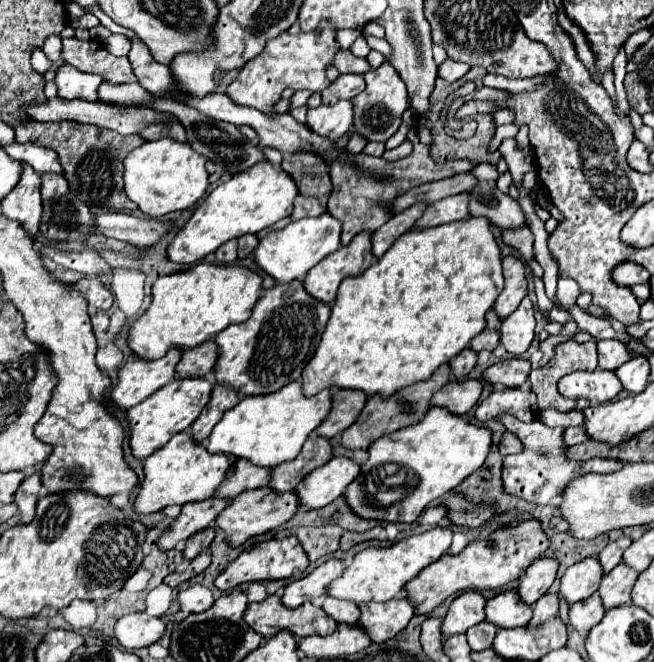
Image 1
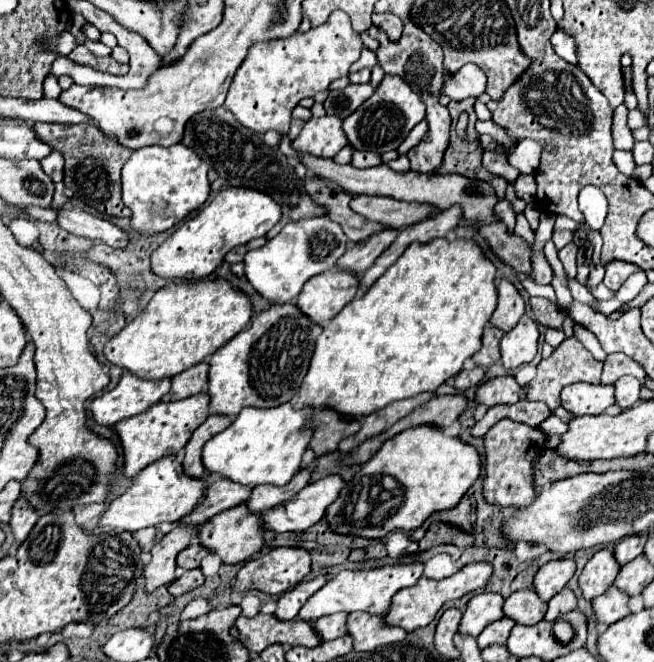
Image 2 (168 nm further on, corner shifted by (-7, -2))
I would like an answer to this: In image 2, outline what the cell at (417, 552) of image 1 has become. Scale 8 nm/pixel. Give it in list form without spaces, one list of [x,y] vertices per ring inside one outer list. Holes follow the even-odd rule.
[[[409,563],[409,565],[385,565],[385,567],[377,567],[377,569],[369,569],[369,571],[339,571],[335,577],[331,577],[315,595],[309,597],[309,601],[301,607],[297,619],[303,621],[315,621],[319,617],[325,615],[333,615],[339,611],[345,613],[353,613],[353,611],[367,611],[371,615],[385,615],[389,605],[391,605],[391,597],[417,583],[417,579],[423,573],[423,565],[421,563]]]

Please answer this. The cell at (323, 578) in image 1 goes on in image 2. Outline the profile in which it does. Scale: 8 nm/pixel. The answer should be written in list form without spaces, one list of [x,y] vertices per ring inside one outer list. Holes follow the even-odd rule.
[[[317,575],[313,581],[303,581],[297,587],[293,587],[291,591],[283,593],[277,601],[277,609],[275,609],[275,617],[279,621],[287,621],[287,619],[295,619],[299,609],[305,605],[305,601],[323,587],[325,575]]]

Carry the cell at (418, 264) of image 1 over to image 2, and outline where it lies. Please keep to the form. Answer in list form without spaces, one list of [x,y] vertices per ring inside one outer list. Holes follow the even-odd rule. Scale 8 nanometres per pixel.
[[[435,239],[427,245],[409,245],[401,259],[371,285],[367,295],[355,297],[323,327],[295,407],[327,407],[343,417],[365,417],[393,401],[425,391],[435,393],[441,383],[463,369],[465,359],[481,349],[483,329],[497,303],[493,279],[495,265],[471,239]]]

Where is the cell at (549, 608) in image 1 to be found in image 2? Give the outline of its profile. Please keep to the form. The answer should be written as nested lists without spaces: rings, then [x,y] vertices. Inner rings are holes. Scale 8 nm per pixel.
[[[565,587],[563,591],[559,591],[559,593],[549,601],[549,609],[547,609],[545,619],[547,619],[547,621],[555,621],[559,615],[563,615],[563,613],[567,613],[567,611],[573,611],[575,607],[577,607],[577,597],[575,597],[575,593],[573,593],[569,587]]]

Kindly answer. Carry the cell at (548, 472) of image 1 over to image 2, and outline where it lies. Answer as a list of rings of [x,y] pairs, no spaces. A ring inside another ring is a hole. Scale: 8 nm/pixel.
[[[501,419],[495,427],[487,431],[485,439],[485,479],[483,479],[483,497],[491,505],[509,507],[519,505],[525,507],[537,495],[535,487],[531,487],[531,463],[535,463],[535,455],[539,455],[545,435],[523,423],[511,423],[511,419]]]

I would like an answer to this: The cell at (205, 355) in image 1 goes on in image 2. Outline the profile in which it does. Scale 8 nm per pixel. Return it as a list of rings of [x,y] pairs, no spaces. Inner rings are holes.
[[[197,363],[195,367],[171,379],[171,391],[161,401],[179,401],[201,393],[205,387],[207,387],[207,363]]]

